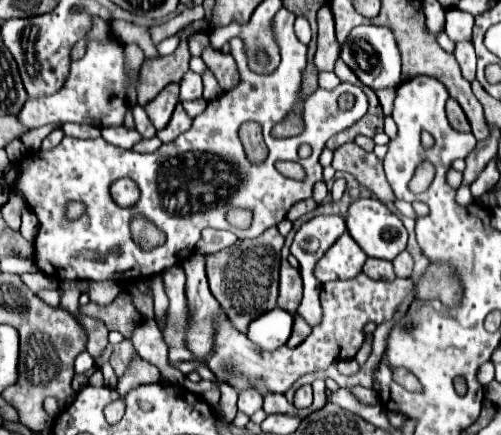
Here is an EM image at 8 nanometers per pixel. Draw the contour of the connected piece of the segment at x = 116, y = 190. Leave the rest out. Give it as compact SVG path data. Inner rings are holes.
M120 178L110 186L110 194L114 202L122 208L133 206L140 198L140 191L137 184L130 178Z

